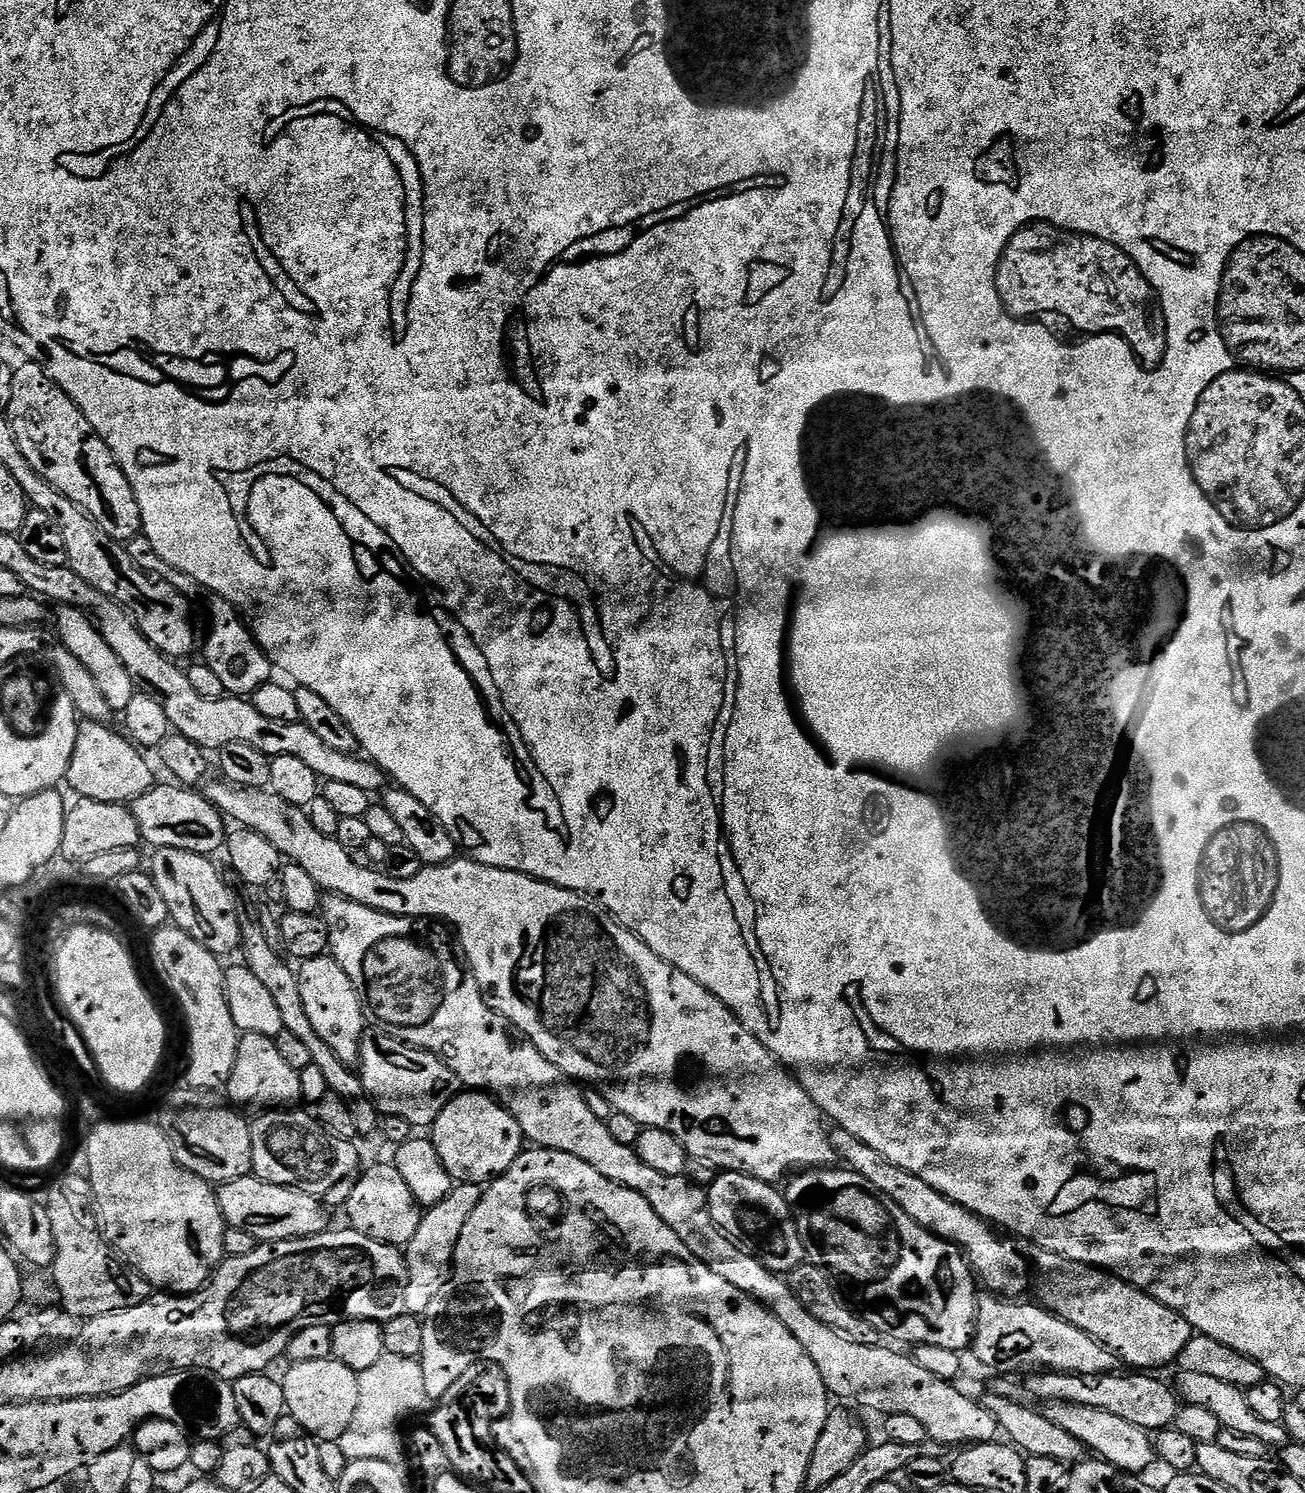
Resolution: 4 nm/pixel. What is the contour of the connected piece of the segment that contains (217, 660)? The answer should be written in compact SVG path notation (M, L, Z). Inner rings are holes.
M212 596L209 601L208 624L212 629L208 632L208 645L204 648L203 659L210 670L218 674L225 693L241 698L251 697L253 692L273 679L274 665L234 605L220 596Z

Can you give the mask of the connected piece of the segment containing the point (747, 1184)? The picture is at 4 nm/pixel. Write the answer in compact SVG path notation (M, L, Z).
M721 1171L707 1185L708 1212L712 1221L730 1240L735 1240L745 1252L749 1252L762 1266L777 1274L790 1274L805 1263L804 1243L796 1229L796 1220L785 1193L769 1181L759 1180L741 1172Z

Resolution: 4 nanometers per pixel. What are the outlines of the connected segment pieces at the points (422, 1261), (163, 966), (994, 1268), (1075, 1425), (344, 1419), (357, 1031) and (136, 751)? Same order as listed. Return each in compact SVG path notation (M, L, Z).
M457 1183L450 1195L421 1215L418 1231L403 1249L408 1271L406 1313L423 1317L424 1312L430 1310L430 1302L434 1302L434 1298L438 1298L439 1292L442 1291L442 1286L446 1286L452 1276L462 1226L466 1226L466 1218L470 1218L474 1206L478 1206L481 1195L481 1185Z
M169 922L163 928L157 928L152 936L152 968L160 975L160 980L172 991L174 999L184 1011L184 1020L188 1023L188 1084L192 1090L223 1089L234 1070L234 1058L237 1057L241 1033L236 1031L234 1018L230 1018L230 1006L224 993L224 968L221 957L215 956L202 942L194 942L186 930Z
M833 1127L830 1135L837 1157L851 1171L862 1174L866 1178L866 1182L870 1182L870 1186L874 1186L874 1190L882 1190L882 1194L886 1194L886 1198L894 1198L894 1202L898 1202L898 1206L902 1210L906 1210L906 1214L910 1214L910 1218L914 1218L914 1222L918 1222L943 1240L947 1240L949 1244L956 1245L964 1253L971 1271L978 1277L979 1283L983 1287L985 1284L988 1287L985 1289L989 1293L1001 1298L1023 1297L1023 1292L1028 1288L1028 1260L1020 1253L1015 1239L1001 1234L988 1221L980 1219L960 1204L955 1204L953 1200L946 1198L938 1190L926 1186L926 1182L922 1182L922 1178L910 1174L910 1170L902 1170L902 1166L894 1166L894 1162L890 1162L890 1158L878 1154L878 1150L866 1146L866 1142L854 1138L854 1134L850 1134L845 1128Z
M1061 1400L1047 1401L1042 1411L1046 1418L1050 1418L1050 1422L1062 1426L1066 1434L1074 1434L1074 1438L1078 1438L1078 1442L1082 1442L1089 1453L1095 1454L1108 1464L1113 1464L1125 1474L1144 1474L1140 1472L1157 1463L1153 1437L1145 1428L1134 1426L1134 1422L1118 1418L1118 1414L1110 1414L1100 1408L1081 1404L1067 1404Z
M335 1358L292 1364L289 1369L289 1372L282 1376L287 1415L293 1416L317 1441L339 1441L340 1436L346 1434L346 1426L350 1426L350 1418L354 1418L354 1410L358 1410L360 1378L357 1372L350 1370L350 1366L338 1362Z
M331 954L318 958L310 958L299 965L300 989L302 990L302 1006L306 1006L306 1015L314 1026L316 1033L324 1039L326 1046L342 1058L342 1062L352 1066L360 1058L360 1040L364 1036L366 1017L364 1007L356 993L354 982L338 966Z
M84 720L81 721L78 739L74 746L74 754L71 755L70 766L65 776L67 784L79 797L88 797L94 801L127 803L146 793L155 787L156 778L147 760L142 756L143 751L123 733L108 728L103 721Z

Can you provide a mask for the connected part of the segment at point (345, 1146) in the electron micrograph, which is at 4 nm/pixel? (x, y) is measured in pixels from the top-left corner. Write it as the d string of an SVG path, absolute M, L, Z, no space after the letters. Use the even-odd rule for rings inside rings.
M268 1110L251 1125L252 1172L268 1184L287 1188L299 1188L314 1197L323 1197L330 1186L338 1186L342 1178L357 1171L360 1156L352 1140L343 1140L333 1132L327 1132L315 1115L296 1110Z

